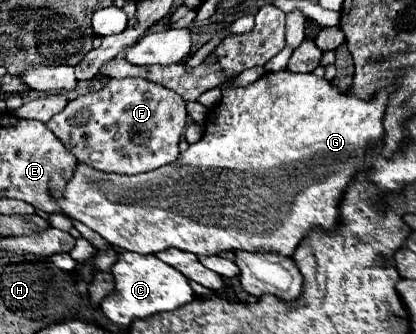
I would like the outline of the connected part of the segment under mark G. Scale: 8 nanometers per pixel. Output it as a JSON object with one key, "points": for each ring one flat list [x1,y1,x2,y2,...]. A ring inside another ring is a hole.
{"points":[[278,71,278,73,266,73,262,75,258,81,246,85,246,87,232,87,228,89,228,83,232,79,226,79,224,83,220,83,222,89,222,101,210,111,208,121,206,121,206,131,202,135,202,139,194,145,190,145,184,153,180,153,180,157,162,167,160,169,160,181,156,183,156,171,152,173,142,173,142,175,114,175,114,173,100,173,84,163,76,163,74,167,74,175,68,181,68,187,64,187,64,191,52,191,52,197,58,199,58,207,60,211,70,217,76,219,84,225,88,225,92,231,96,231,98,235,102,235,112,247,124,249,124,251,132,251,132,253,140,253,140,255,154,255,166,249,180,249,180,251,188,251,194,255,218,255,222,251,276,251,278,255,292,255,296,245,300,243,300,239,316,225,316,227,324,227,328,231,334,231,338,221,340,221,340,211,338,211,338,203,342,193,346,191,350,179,354,177,354,173,358,171,360,165,364,165,366,161,366,149,368,145,380,145,384,139,384,127,382,127,382,117,384,117,384,107,388,103,388,95,394,91,394,87,386,87,382,91,376,93,376,97,372,101,362,101,356,99,354,95,346,95,340,93,334,85,328,85,324,77,316,77,314,73,290,73,290,71],[182,167,196,167,200,173,176,173,176,169],[242,179,242,185,250,185,254,187,254,191,250,193,250,197,236,197,238,193,238,183]]}

